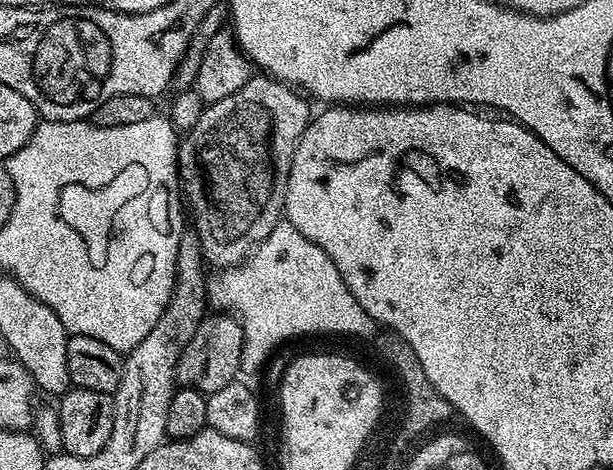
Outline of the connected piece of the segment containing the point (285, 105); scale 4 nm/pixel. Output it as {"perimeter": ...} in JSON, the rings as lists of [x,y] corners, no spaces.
{"perimeter":[[[254,74],[251,75],[247,84],[240,86],[240,90],[236,90],[236,94],[228,94],[228,98],[220,98],[215,104],[206,104],[200,114],[200,122],[196,122],[196,126],[192,126],[190,131],[181,137],[178,146],[178,182],[180,192],[184,197],[184,204],[188,209],[189,219],[190,216],[194,219],[192,227],[200,240],[203,261],[211,269],[232,268],[235,264],[242,263],[262,241],[268,238],[268,234],[272,234],[272,230],[278,225],[278,221],[283,219],[286,207],[286,187],[290,177],[292,158],[296,154],[296,146],[300,142],[304,130],[310,125],[312,119],[309,103],[311,104],[311,101],[299,89],[286,84],[284,81],[276,80],[269,74]]]}

